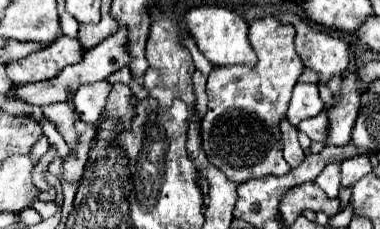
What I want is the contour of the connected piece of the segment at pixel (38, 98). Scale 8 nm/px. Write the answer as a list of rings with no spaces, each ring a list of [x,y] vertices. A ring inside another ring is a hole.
[[[119,28],[117,34],[105,38],[105,40],[101,40],[101,44],[89,48],[83,54],[83,60],[79,64],[73,64],[73,66],[63,68],[61,74],[55,76],[55,78],[51,78],[51,80],[35,82],[35,84],[19,84],[17,86],[17,94],[21,96],[23,102],[35,104],[35,106],[45,106],[45,104],[53,104],[53,102],[71,102],[71,98],[75,96],[75,92],[77,92],[79,86],[105,80],[109,74],[121,70],[123,66],[127,66],[131,62],[131,56],[125,50],[125,42],[127,42],[127,36],[125,34],[127,34],[127,30],[125,28]]]

